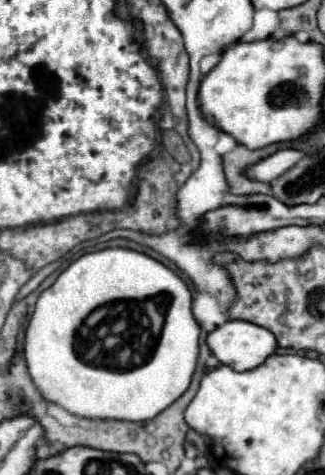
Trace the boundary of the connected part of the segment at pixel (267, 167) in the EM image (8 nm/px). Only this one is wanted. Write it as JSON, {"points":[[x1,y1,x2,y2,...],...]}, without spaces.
{"points":[[287,148,287,150,279,150,273,156,249,166,245,170,245,174,251,180,261,180,261,182,271,182,277,176,281,176,285,170,289,170,291,166,295,166,305,154,295,150,295,148]]}

